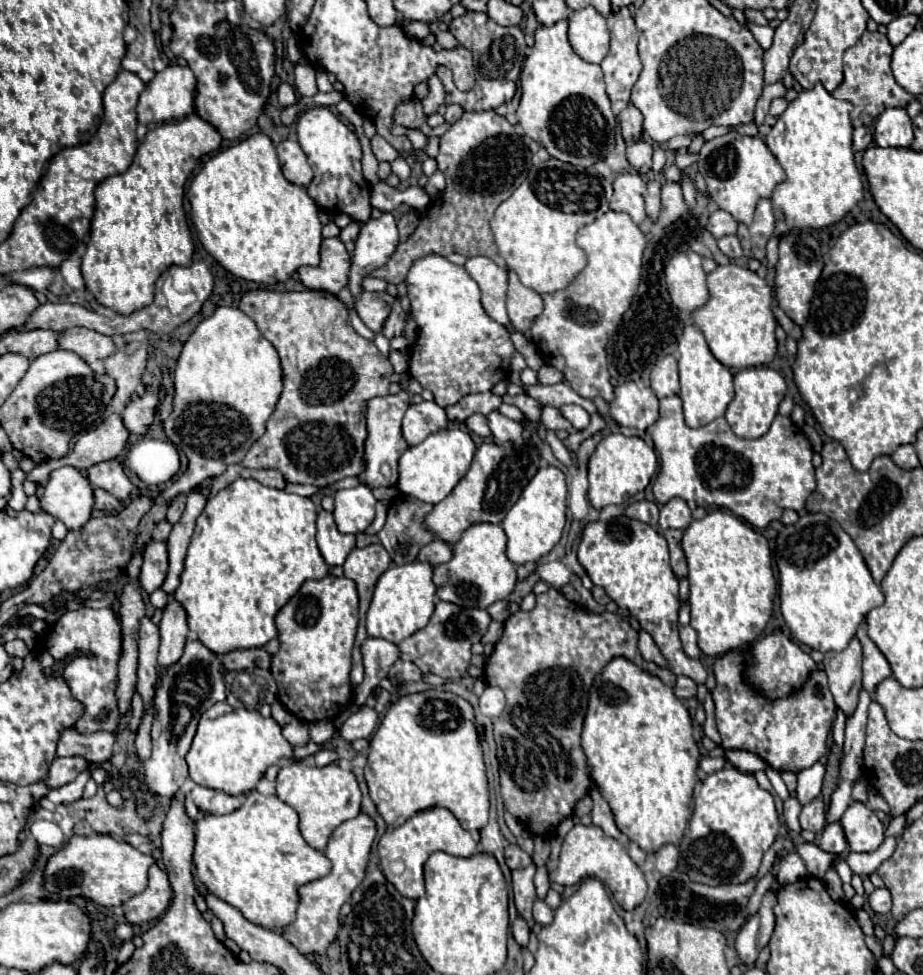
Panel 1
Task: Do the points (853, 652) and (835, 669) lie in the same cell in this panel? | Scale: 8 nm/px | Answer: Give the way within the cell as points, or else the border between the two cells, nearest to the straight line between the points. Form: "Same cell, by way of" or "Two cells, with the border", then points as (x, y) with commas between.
Same cell, by way of (834, 665)

